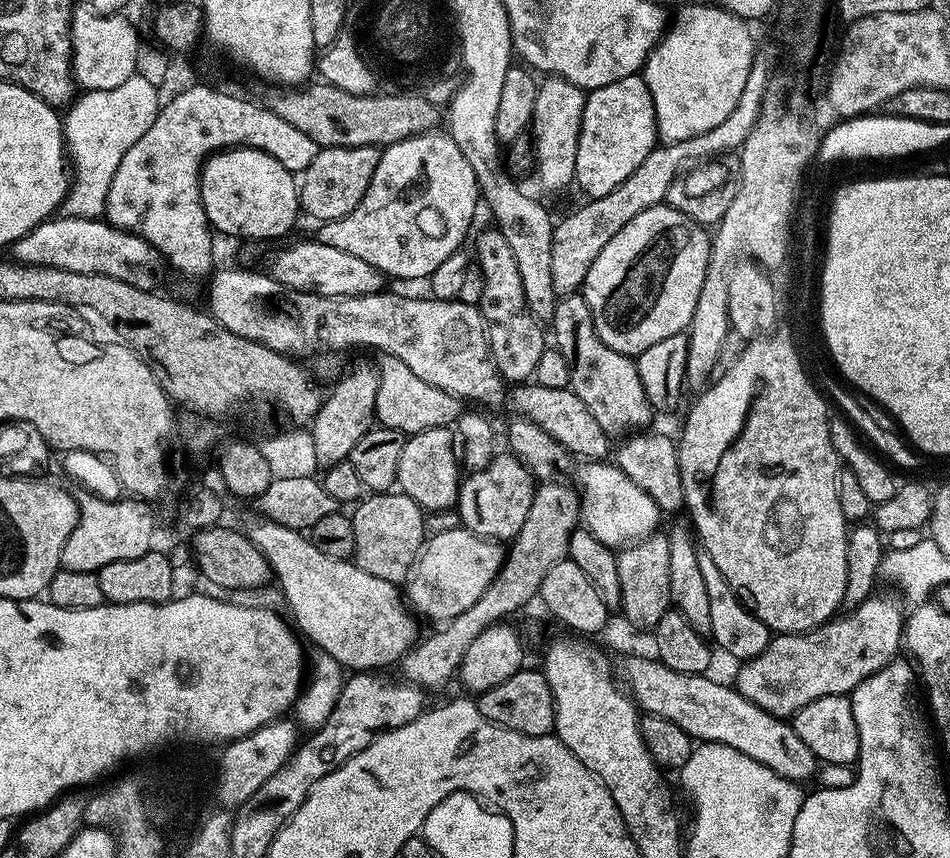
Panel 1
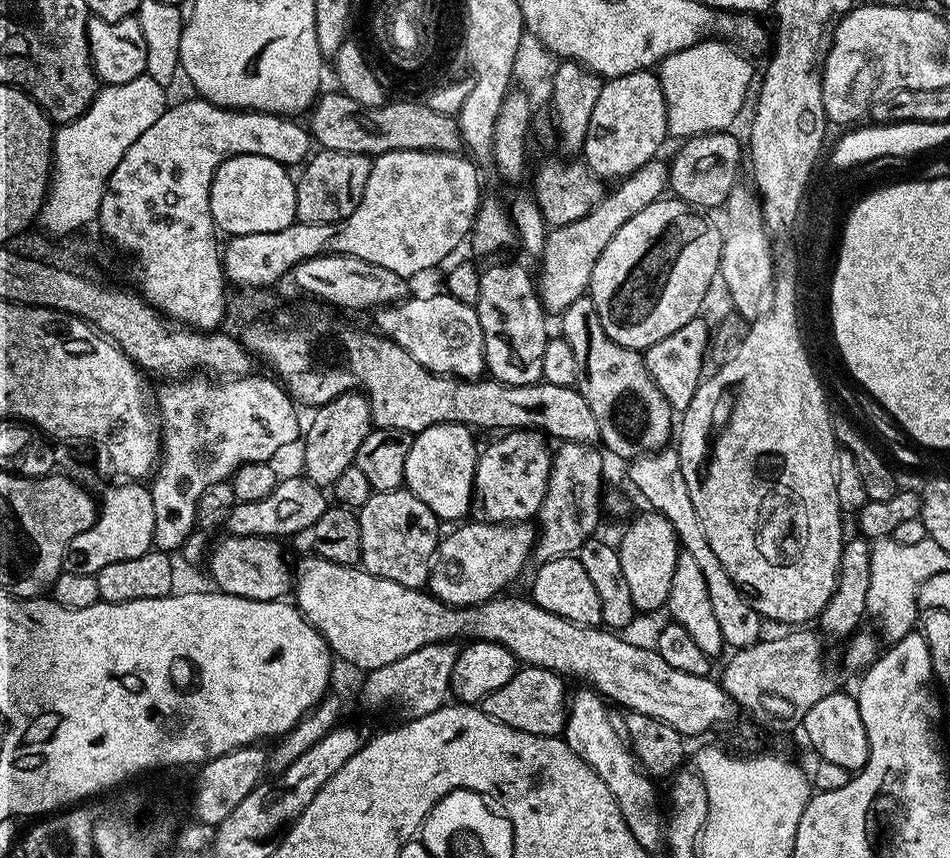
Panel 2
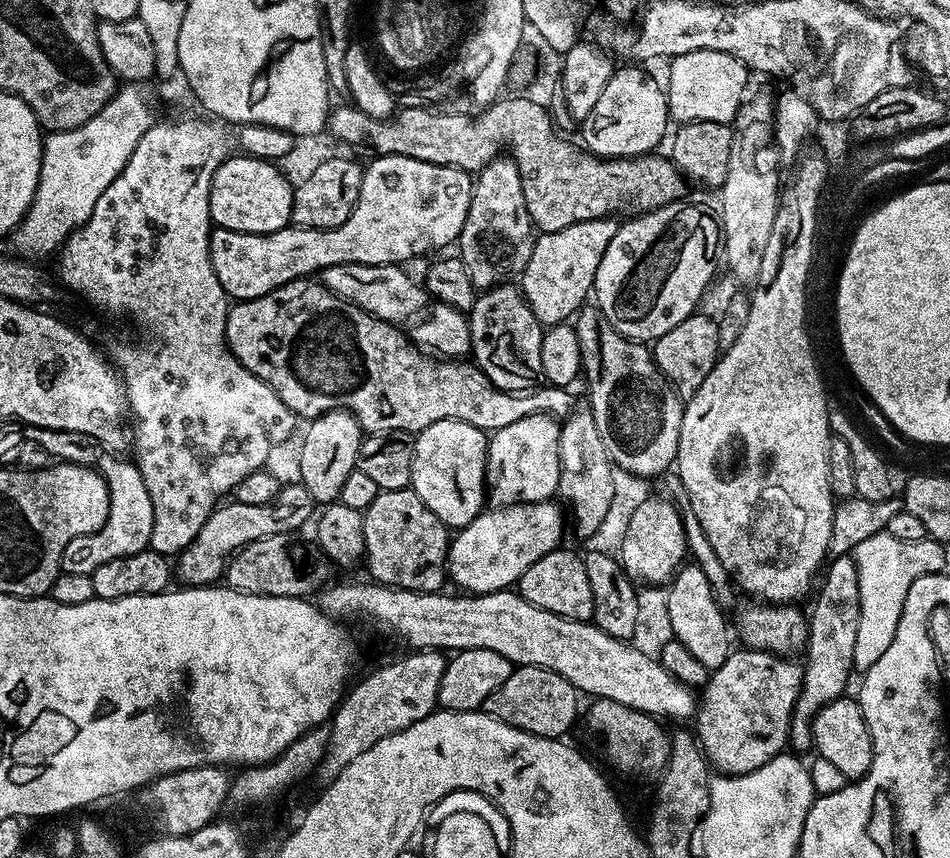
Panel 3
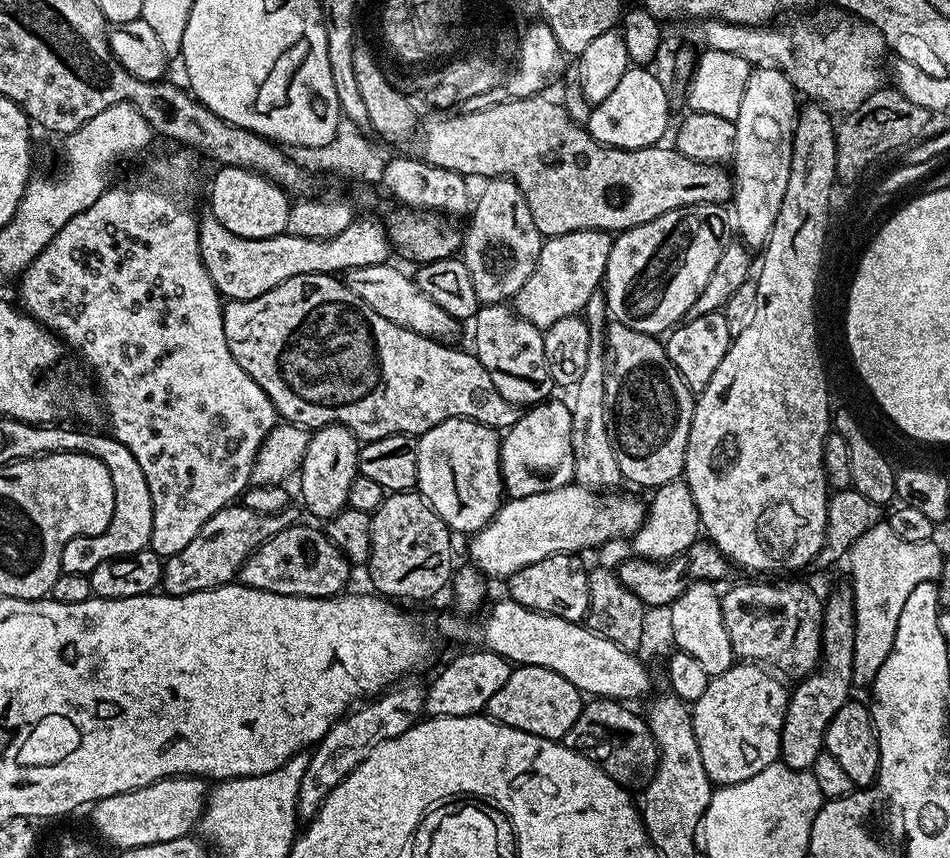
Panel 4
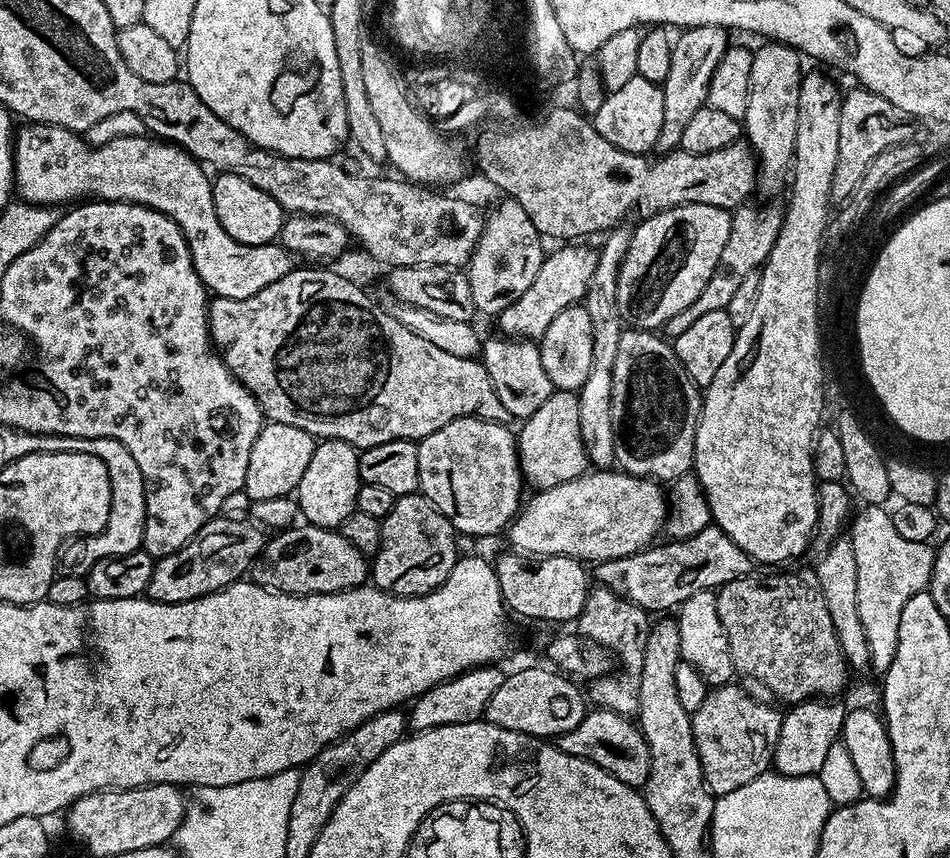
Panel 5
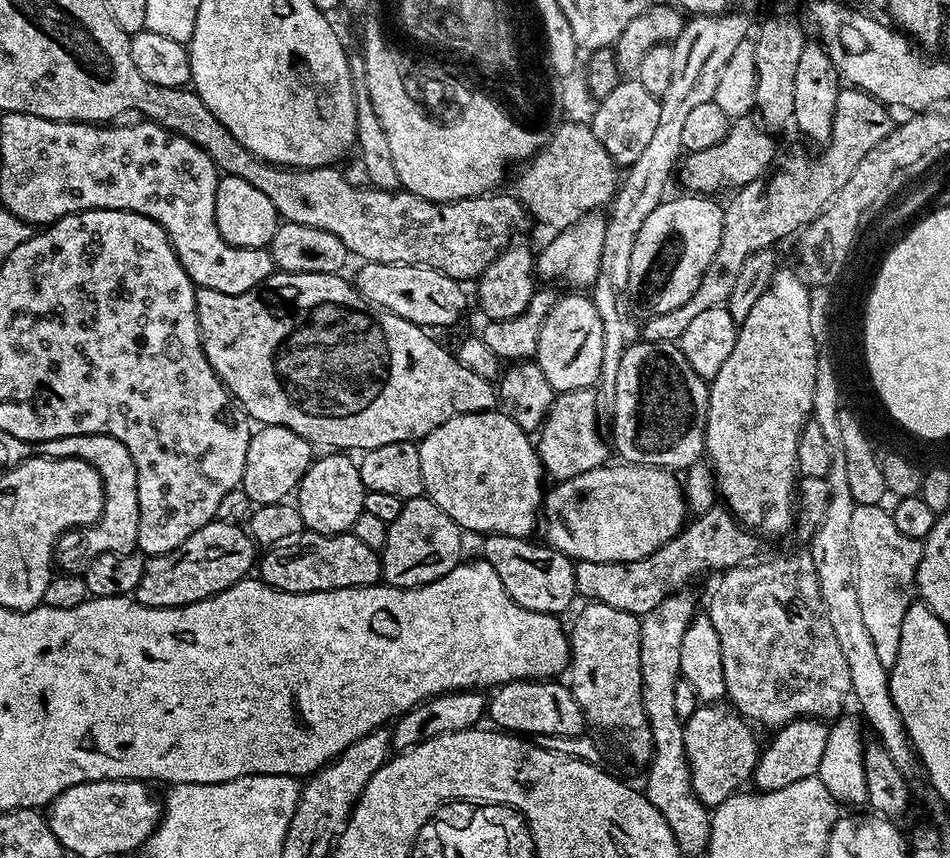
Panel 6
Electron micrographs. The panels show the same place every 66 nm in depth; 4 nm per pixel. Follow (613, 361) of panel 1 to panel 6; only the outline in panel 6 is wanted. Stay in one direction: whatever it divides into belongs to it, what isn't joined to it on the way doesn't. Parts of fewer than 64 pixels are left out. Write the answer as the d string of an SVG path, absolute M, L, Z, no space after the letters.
M637 340L637 344L627 345L618 367L614 402L610 409L611 447L625 464L687 470L705 455L709 381L694 374L679 343Z

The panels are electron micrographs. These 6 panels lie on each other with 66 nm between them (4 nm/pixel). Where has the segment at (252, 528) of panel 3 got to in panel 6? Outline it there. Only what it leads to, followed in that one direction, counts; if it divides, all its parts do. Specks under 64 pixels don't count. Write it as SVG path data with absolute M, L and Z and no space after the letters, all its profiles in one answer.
M217 518L194 530L182 546L145 559L142 578L138 578L134 593L135 603L151 608L181 608L216 596L245 579L251 568L253 571L257 556L257 545L241 525L239 528L236 524L227 524L223 518Z

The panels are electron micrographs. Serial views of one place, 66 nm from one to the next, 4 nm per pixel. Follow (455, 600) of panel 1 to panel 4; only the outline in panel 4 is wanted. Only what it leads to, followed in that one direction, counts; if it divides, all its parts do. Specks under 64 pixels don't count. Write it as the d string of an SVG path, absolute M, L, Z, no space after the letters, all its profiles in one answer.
M573 482L542 494L505 499L490 523L469 539L471 563L485 577L507 578L542 558L584 554L587 548L596 550L608 540L631 538L642 526L646 504L620 491L601 494Z

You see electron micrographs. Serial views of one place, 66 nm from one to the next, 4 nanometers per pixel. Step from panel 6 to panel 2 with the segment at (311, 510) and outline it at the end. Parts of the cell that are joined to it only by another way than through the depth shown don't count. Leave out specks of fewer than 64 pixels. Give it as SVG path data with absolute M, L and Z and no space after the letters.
M357 390L342 394L328 404L321 404L313 412L316 413L313 414L312 421L309 424L307 421L306 431L302 436L305 446L305 468L303 475L318 485L331 486L338 478L338 474L342 474L342 470L346 470L354 463L358 446L362 446L366 434L372 431L374 427L372 411L368 405L368 397L364 395L363 391Z

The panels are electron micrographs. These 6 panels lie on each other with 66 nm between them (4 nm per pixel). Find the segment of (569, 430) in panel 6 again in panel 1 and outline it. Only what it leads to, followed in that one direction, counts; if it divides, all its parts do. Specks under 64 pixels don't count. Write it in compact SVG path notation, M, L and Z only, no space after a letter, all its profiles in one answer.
M496 454L484 469L463 477L455 507L460 508L459 523L488 540L510 542L522 530L530 502L534 502L538 484L532 471L517 456Z

